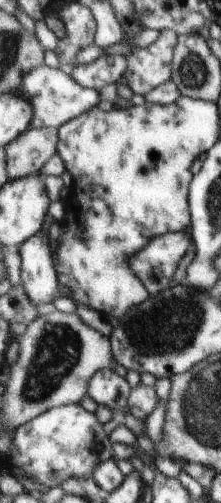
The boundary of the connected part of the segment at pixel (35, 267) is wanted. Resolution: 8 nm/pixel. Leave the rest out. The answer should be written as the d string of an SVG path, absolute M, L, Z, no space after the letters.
M46 225L18 249L22 257L22 284L25 292L43 313L52 309L53 301L60 296L60 279L47 240L47 229Z

